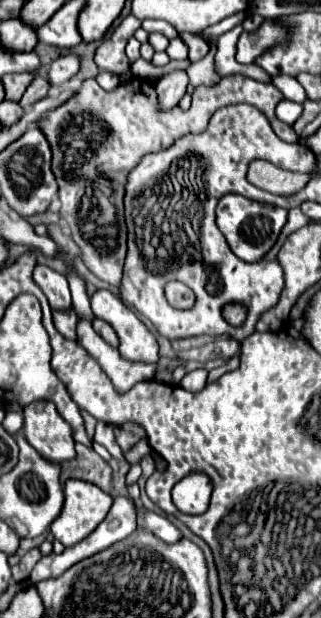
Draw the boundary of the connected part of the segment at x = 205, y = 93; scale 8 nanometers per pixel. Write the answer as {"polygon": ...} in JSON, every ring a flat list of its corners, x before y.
{"polygon":[[231,74,223,76,221,82,213,88,195,88,193,104,187,112,181,112,179,106,163,112,159,110,155,84,151,80,143,82,141,78,131,78,127,84,121,84,111,92,105,92,95,80,83,80,73,98,45,114,45,118,41,118,37,126,51,146,51,166,59,184,61,200,59,214,67,220,71,238,79,246,85,266,97,278,119,286,123,260,127,254,123,186,127,182,127,172,145,154,169,148,177,138,185,134,203,132,217,108,241,102,259,108,281,140,297,142,299,136,295,134,295,130,275,116,275,106,281,100,283,94,271,82,263,84,241,74]]}

